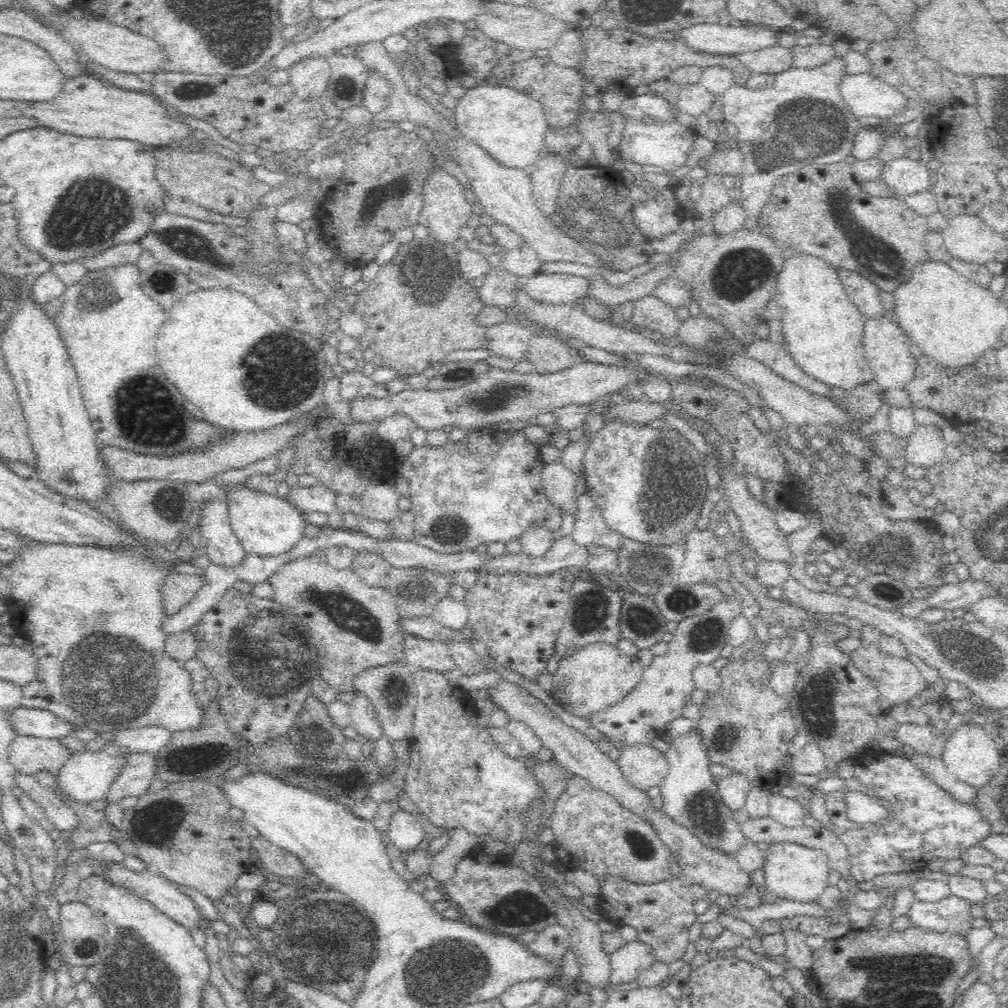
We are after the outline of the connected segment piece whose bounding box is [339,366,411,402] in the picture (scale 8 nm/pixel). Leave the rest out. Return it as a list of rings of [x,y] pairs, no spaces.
[[[361,366],[352,372],[342,374],[339,379],[339,387],[340,397],[346,402],[356,397],[384,397],[411,388],[403,379],[398,378],[385,385],[376,385],[371,377],[362,373]]]

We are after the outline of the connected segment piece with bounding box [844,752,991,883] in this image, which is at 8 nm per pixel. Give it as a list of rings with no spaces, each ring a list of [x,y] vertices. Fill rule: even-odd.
[[[900,752],[897,754],[878,754],[878,758],[870,758],[870,765],[862,764],[862,762],[855,762],[855,758],[852,761],[854,765],[854,777],[858,782],[864,785],[864,789],[867,793],[875,797],[886,809],[886,818],[882,818],[882,821],[878,822],[874,826],[869,826],[870,829],[874,829],[876,826],[878,830],[874,830],[874,842],[844,842],[847,848],[850,861],[850,874],[851,878],[854,878],[857,883],[874,881],[880,876],[887,874],[896,874],[898,872],[916,872],[922,870],[933,858],[940,858],[946,861],[960,858],[961,854],[966,852],[971,846],[980,844],[982,840],[986,839],[986,836],[990,836],[991,827],[990,824],[982,817],[980,811],[975,807],[974,803],[963,803],[956,800],[951,794],[944,792],[938,785],[926,778],[926,775],[922,773],[911,761],[910,758],[904,758],[904,755]]]

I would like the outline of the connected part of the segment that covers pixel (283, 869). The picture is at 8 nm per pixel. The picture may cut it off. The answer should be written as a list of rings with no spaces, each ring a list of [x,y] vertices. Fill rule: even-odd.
[[[261,835],[251,840],[251,848],[256,850],[258,858],[264,866],[264,872],[269,875],[278,874],[278,876],[293,879],[309,875],[308,869],[298,857],[276,847],[276,845],[272,845],[270,841]]]

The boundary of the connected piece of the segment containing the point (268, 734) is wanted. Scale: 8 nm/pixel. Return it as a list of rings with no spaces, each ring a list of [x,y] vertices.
[[[234,587],[228,589],[226,594],[215,602],[210,610],[202,616],[197,622],[196,628],[198,628],[196,635],[196,654],[195,657],[204,663],[206,669],[216,683],[218,683],[218,696],[219,706],[222,715],[225,717],[227,727],[234,733],[242,735],[252,747],[262,746],[267,741],[279,738],[280,736],[287,736],[290,728],[294,725],[296,718],[300,715],[306,698],[311,695],[310,682],[318,676],[319,666],[314,662],[316,659],[317,648],[315,647],[314,639],[310,636],[307,627],[300,622],[299,617],[291,615],[287,609],[280,606],[273,599],[265,599],[254,596],[252,593],[239,593]]]

